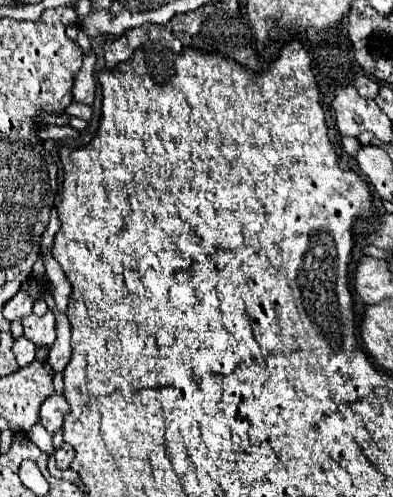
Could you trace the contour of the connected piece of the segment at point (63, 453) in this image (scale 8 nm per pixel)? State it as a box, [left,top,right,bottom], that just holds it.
[55,443,75,469]

